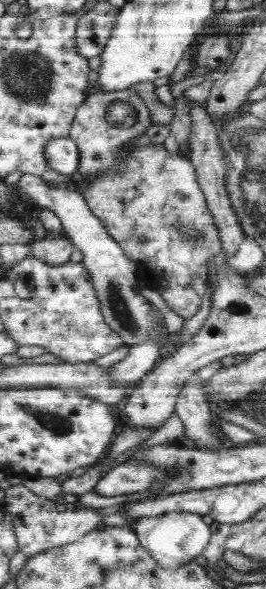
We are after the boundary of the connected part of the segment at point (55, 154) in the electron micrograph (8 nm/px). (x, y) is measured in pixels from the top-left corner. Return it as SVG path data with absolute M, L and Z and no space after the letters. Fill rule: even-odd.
M68 137L51 138L44 147L46 164L58 174L70 176L76 172L80 162L76 143Z

